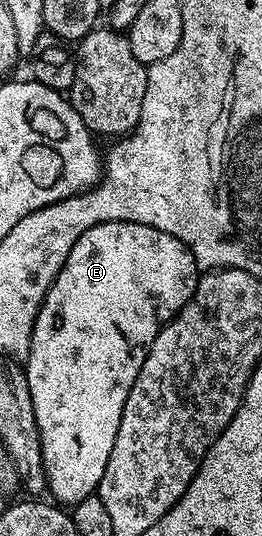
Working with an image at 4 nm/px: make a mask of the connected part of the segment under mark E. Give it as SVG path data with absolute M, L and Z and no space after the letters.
M110 221L102 225L94 225L94 229L86 229L86 233L82 233L82 237L74 241L70 253L64 259L62 269L56 274L55 281L46 293L44 304L36 315L32 343L26 352L30 397L34 401L34 417L38 421L38 433L42 441L42 461L48 482L46 491L49 496L53 495L51 498L57 504L75 505L78 501L97 494L102 473L106 473L106 461L110 461L110 449L114 449L114 437L118 437L118 425L122 421L122 409L126 405L126 397L142 369L142 361L146 361L150 345L158 337L160 330L188 304L190 297L196 291L197 282L198 268L190 249L182 241L178 241L178 237L170 237L170 233L162 233L162 229L126 221Z

